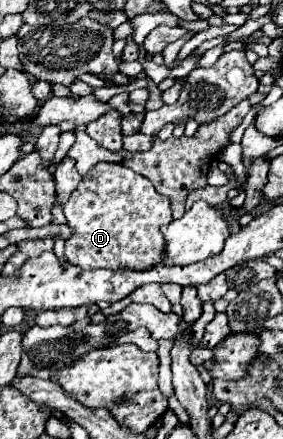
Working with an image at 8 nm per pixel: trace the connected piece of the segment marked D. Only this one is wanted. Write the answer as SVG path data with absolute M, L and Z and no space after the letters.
M102 163L90 177L84 177L78 189L70 195L64 215L70 227L76 229L74 237L66 241L66 257L72 265L80 265L82 269L150 269L158 265L164 249L160 227L172 221L168 197L160 195L146 177L120 163Z

